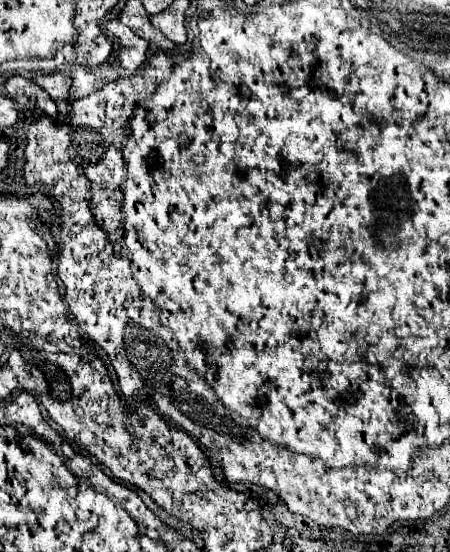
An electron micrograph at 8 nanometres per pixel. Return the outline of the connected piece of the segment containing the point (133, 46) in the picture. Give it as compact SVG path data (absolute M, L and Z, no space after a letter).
M118 19L106 23L106 31L118 41L120 45L120 65L128 71L136 71L146 61L148 41L142 37L136 37L126 25L122 25Z

